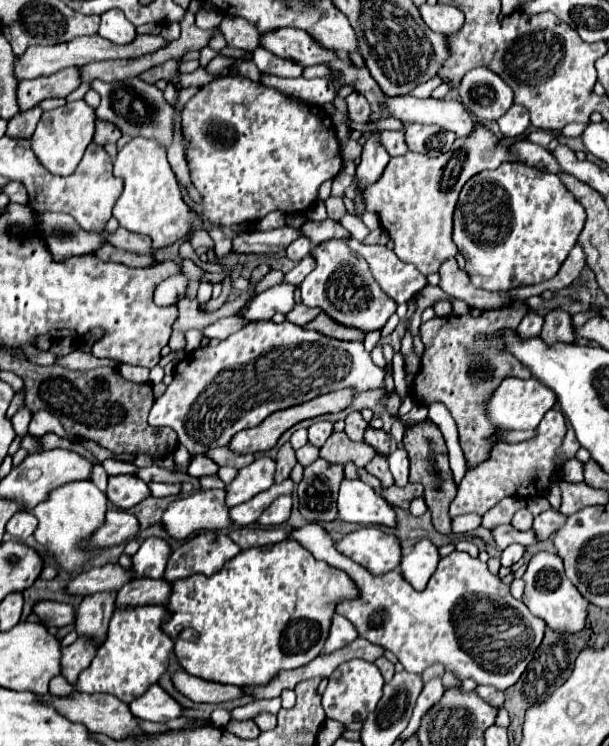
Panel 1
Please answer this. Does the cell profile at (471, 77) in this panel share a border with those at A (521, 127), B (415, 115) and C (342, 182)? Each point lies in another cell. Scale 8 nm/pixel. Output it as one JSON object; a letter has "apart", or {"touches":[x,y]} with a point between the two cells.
{"A":{"touches":[505,113]},"B":{"touches":[469,112]},"C":"apart"}

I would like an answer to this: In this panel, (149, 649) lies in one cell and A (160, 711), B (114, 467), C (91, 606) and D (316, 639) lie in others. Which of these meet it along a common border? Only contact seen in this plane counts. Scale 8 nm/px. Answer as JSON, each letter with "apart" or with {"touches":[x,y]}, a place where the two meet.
{"A":{"touches":[143,693]},"B":"apart","C":{"touches":[108,626]},"D":{"touches":[164,632]}}

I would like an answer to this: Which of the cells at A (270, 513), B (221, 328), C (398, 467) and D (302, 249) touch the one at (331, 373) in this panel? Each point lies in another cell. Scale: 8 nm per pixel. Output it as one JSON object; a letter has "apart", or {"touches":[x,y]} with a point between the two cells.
{"A":"apart","B":{"touches":[234,332]},"C":"apart","D":"apart"}

